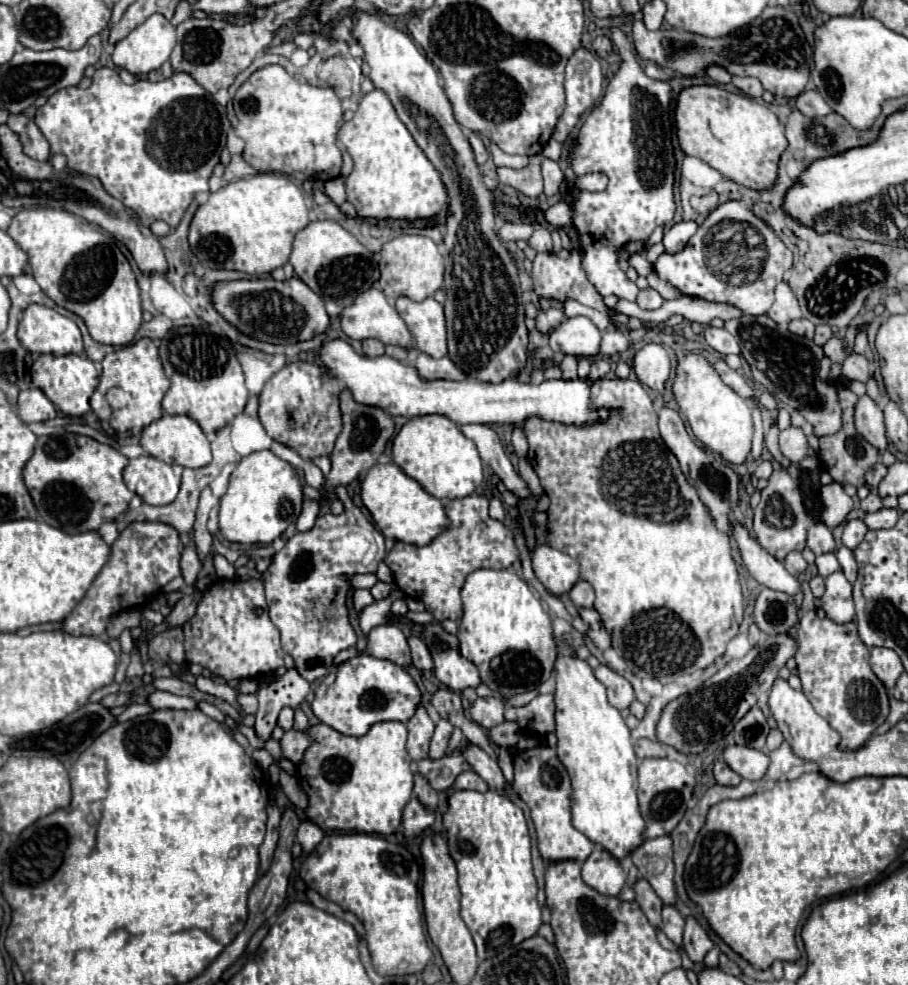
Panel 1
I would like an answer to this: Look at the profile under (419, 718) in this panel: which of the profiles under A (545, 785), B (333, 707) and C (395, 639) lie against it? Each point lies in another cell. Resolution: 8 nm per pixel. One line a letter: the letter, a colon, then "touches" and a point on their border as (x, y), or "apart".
A: apart
B: touches (414, 711)
C: apart

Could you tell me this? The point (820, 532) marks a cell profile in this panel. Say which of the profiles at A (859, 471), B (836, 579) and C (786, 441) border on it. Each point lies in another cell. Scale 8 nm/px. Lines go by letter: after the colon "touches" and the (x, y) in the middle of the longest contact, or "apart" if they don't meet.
A: apart
B: apart
C: apart

